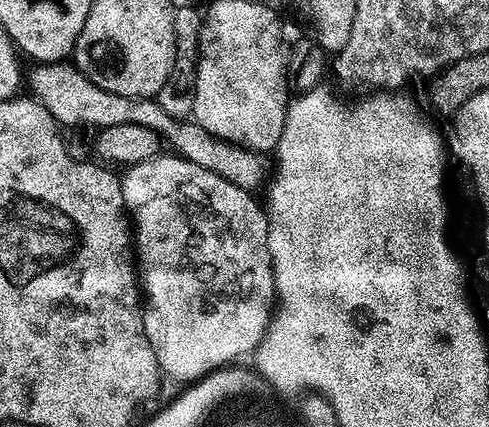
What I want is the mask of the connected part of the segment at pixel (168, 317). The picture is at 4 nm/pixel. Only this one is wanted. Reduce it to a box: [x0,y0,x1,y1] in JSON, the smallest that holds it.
[121,152,277,384]

